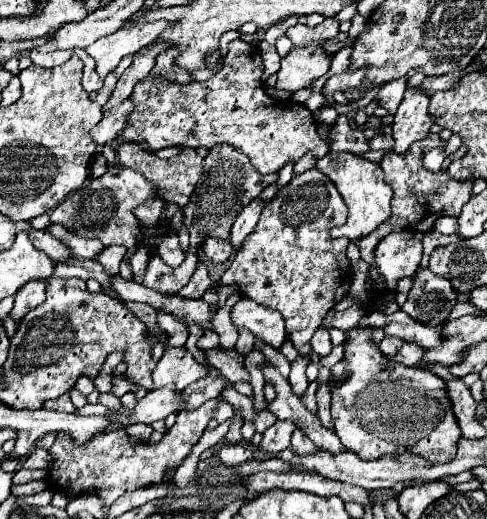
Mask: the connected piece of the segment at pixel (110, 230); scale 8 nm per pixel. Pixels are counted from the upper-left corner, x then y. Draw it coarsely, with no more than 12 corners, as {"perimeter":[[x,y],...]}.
{"perimeter":[[114,166],[52,214],[54,224],[132,258],[134,208],[156,198],[140,172]]}

